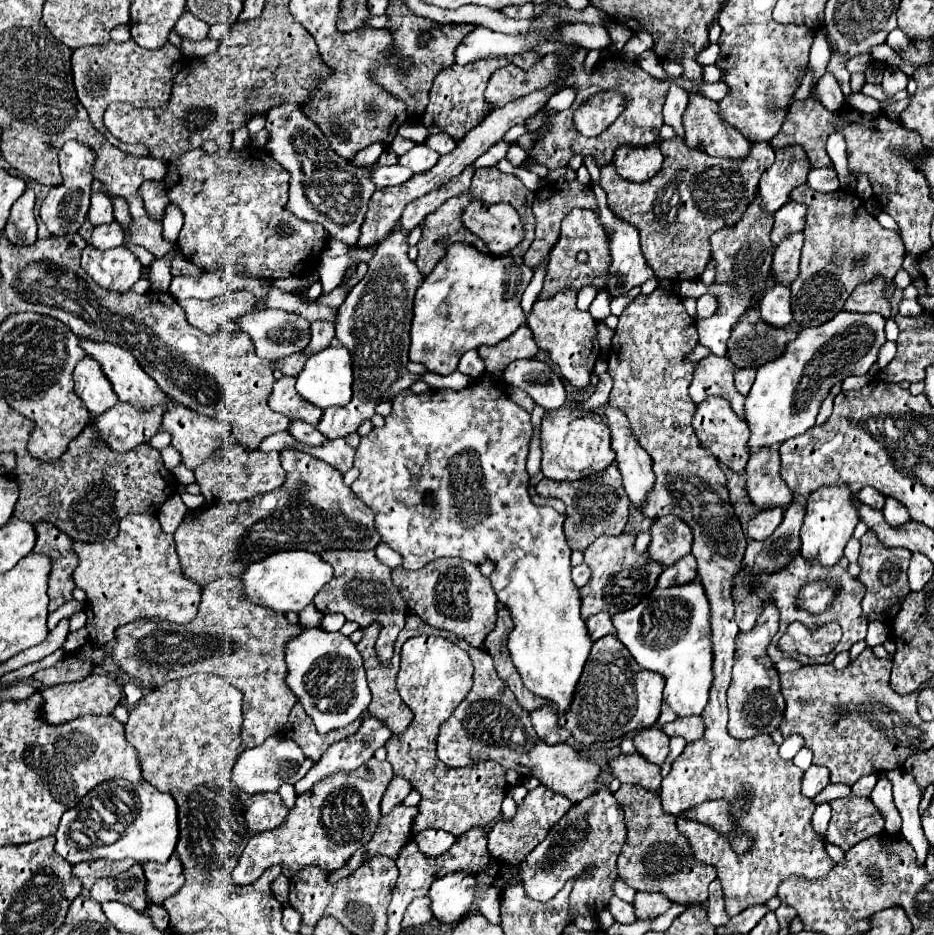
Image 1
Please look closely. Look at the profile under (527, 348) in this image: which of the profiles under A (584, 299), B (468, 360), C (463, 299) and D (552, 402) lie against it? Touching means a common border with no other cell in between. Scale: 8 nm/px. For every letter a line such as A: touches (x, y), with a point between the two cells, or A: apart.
A: apart
B: touches (481, 360)
C: touches (501, 340)
D: touches (514, 360)

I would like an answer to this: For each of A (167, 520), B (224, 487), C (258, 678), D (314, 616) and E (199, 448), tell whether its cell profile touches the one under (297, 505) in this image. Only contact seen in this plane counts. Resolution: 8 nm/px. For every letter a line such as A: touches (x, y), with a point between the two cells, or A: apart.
A: touches (179, 525)
B: touches (282, 467)
C: touches (221, 577)
D: apart
E: apart

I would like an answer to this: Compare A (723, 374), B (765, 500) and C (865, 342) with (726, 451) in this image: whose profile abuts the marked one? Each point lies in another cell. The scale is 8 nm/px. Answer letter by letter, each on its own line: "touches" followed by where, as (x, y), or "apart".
A: touches (727, 402)
B: touches (747, 461)
C: touches (749, 435)

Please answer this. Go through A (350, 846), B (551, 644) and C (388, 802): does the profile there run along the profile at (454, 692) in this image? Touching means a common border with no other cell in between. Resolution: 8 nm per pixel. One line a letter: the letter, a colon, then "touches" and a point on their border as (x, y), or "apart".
A: touches (391, 766)
B: apart
C: touches (406, 779)

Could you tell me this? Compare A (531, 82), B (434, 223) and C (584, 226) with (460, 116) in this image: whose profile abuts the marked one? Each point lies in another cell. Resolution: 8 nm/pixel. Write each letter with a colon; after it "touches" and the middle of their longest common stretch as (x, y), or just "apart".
A: touches (500, 68)
B: apart
C: apart

